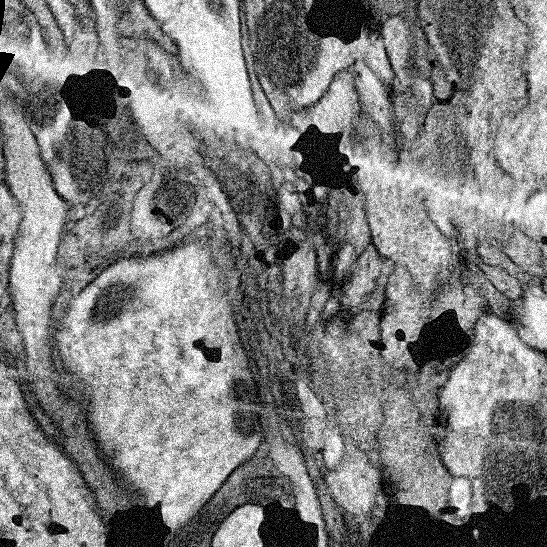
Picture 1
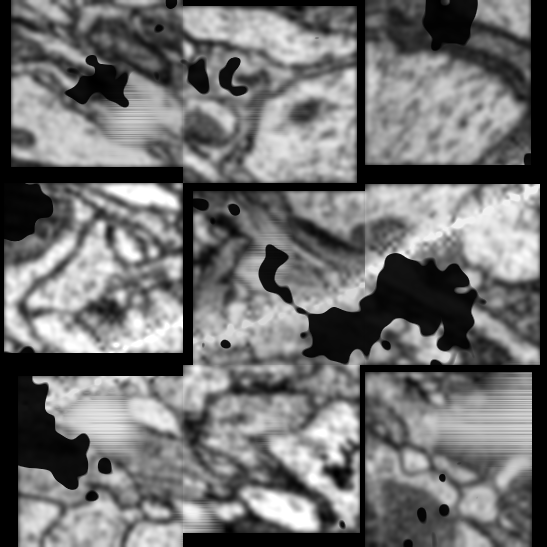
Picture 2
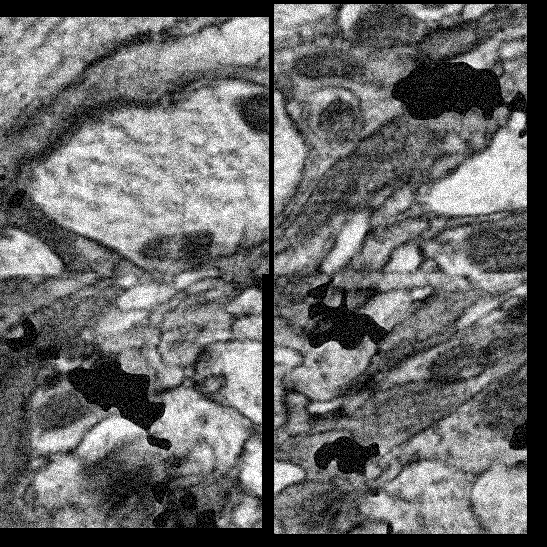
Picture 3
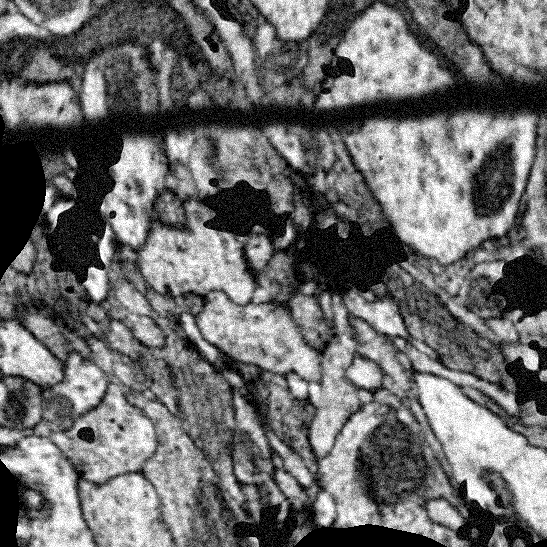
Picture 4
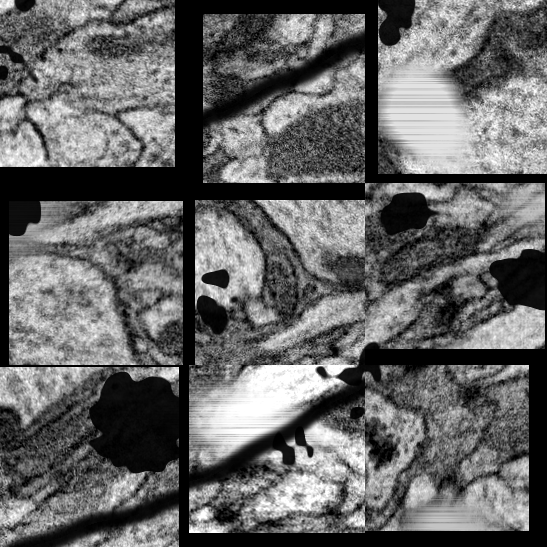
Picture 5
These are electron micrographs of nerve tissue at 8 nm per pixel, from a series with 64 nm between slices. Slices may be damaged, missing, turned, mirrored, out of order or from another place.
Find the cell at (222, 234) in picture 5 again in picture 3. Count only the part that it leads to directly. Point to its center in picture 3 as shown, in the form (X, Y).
(20, 268)

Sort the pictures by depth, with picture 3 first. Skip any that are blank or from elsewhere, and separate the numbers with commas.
3, 4, 1, 2, 5

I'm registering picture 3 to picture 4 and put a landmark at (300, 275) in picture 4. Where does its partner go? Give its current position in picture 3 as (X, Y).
(292, 302)

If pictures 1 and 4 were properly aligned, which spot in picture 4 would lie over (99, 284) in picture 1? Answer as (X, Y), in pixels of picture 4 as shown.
(514, 194)

